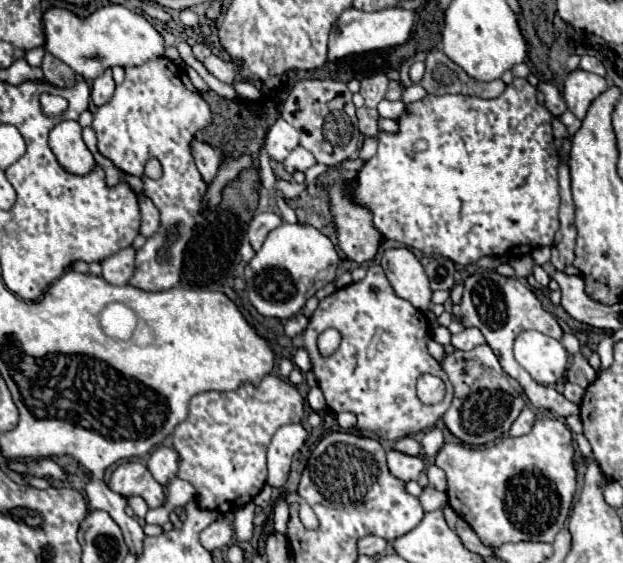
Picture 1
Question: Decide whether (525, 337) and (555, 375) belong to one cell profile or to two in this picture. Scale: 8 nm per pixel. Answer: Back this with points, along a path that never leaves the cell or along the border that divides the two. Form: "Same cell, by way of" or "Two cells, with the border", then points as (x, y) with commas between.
Same cell, by way of (553, 363)

